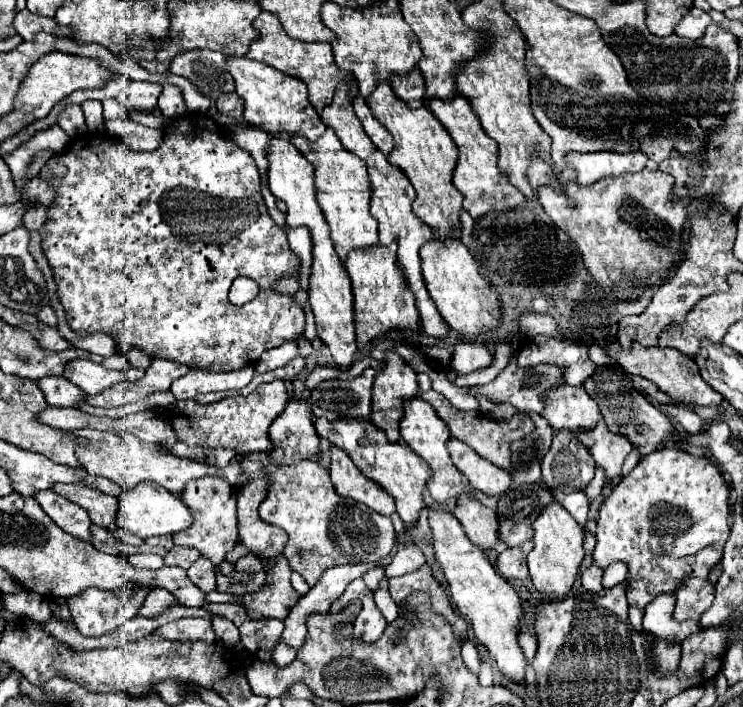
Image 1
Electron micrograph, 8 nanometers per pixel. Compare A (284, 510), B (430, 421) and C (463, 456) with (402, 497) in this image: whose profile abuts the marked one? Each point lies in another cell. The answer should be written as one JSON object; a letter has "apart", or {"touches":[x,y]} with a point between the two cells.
{"A":{"touches":[316,431]},"B":{"touches":[424,460]},"C":"apart"}

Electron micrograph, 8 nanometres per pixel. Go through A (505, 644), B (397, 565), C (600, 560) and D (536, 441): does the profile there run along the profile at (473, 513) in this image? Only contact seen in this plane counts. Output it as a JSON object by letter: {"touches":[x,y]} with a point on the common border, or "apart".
{"A":{"touches":[466,533]},"B":"apart","C":"apart","D":"apart"}

